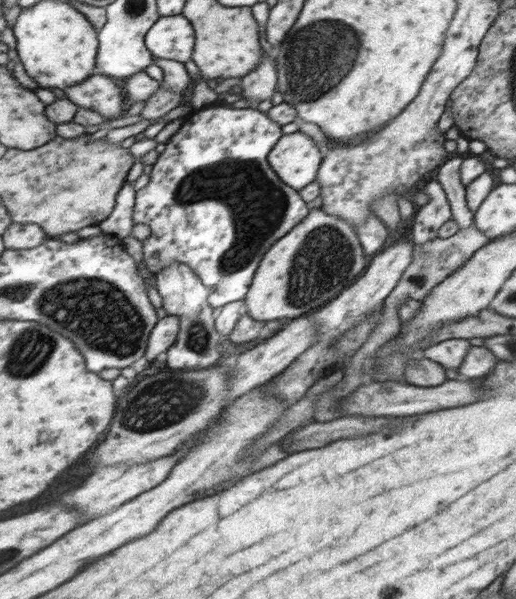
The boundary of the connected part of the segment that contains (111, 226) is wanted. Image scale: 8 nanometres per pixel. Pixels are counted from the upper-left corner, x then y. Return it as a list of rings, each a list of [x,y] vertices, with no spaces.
[[[127,182],[117,197],[115,210],[99,226],[105,234],[112,234],[124,239],[132,236],[133,215],[135,212],[135,203],[137,200],[137,191],[134,189],[134,183]]]

